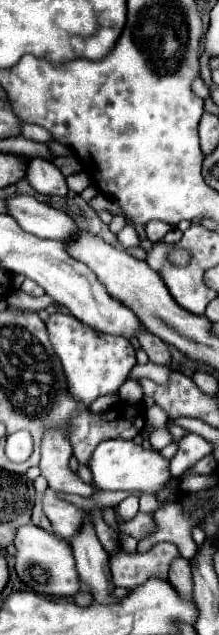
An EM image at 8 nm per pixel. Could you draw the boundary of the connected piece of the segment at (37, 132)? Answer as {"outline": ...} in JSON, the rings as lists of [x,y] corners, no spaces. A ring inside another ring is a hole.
{"outline":[[[24,123],[24,125],[22,125],[22,135],[28,137],[28,139],[32,139],[32,141],[38,141],[38,143],[52,141],[50,133],[46,133],[46,129],[42,129],[42,127],[38,127],[38,125],[28,125],[28,123]]]}

